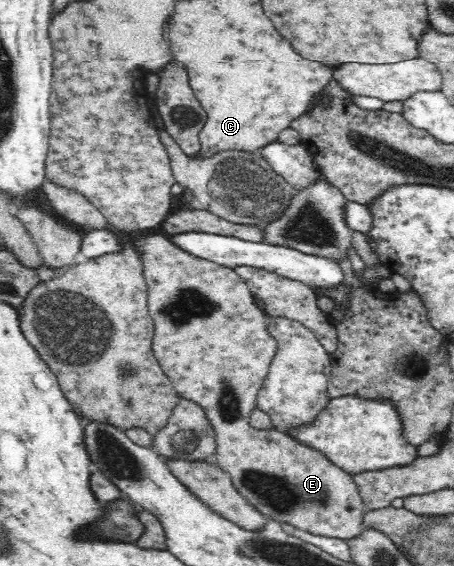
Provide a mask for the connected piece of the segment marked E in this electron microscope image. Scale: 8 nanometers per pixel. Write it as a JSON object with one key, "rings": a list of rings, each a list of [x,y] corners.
{"rings":[[[161,234],[147,235],[134,243],[142,261],[148,310],[154,321],[153,351],[163,371],[171,377],[174,390],[181,398],[199,405],[213,426],[216,435],[214,460],[229,474],[237,492],[262,515],[279,523],[289,523],[300,531],[345,541],[357,537],[364,529],[363,517],[367,510],[353,476],[287,433],[273,427],[255,429],[249,424],[251,412],[257,408],[257,393],[277,351],[277,340],[269,334],[269,315],[257,308],[253,292],[243,278],[235,269],[221,267],[183,251]]]}

